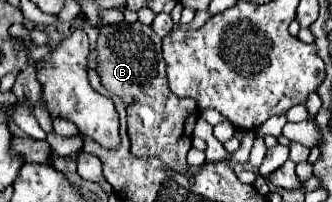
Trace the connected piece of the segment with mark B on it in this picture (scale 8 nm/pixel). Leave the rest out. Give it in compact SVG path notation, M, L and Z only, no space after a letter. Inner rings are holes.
M140 21L98 25L96 61L102 85L126 101L132 155L158 157L168 169L192 177L186 153L192 147L192 129L198 119L198 109L194 99L180 99L170 91L166 61L162 57L162 39L150 25L142 25Z

